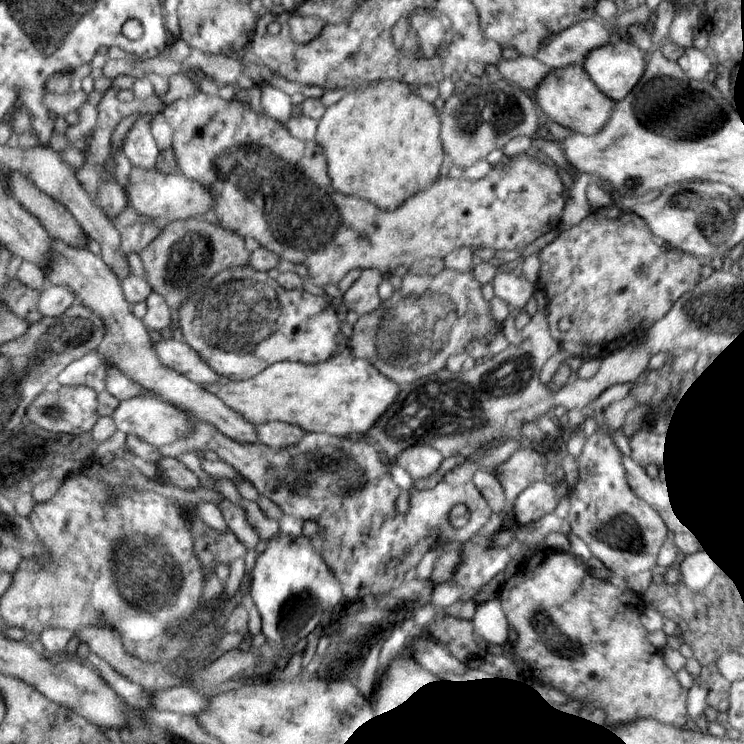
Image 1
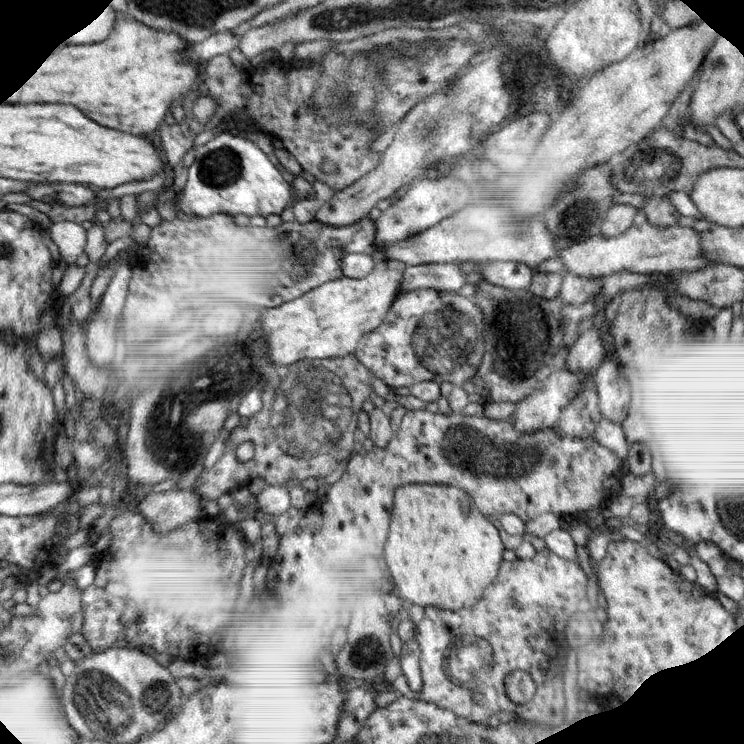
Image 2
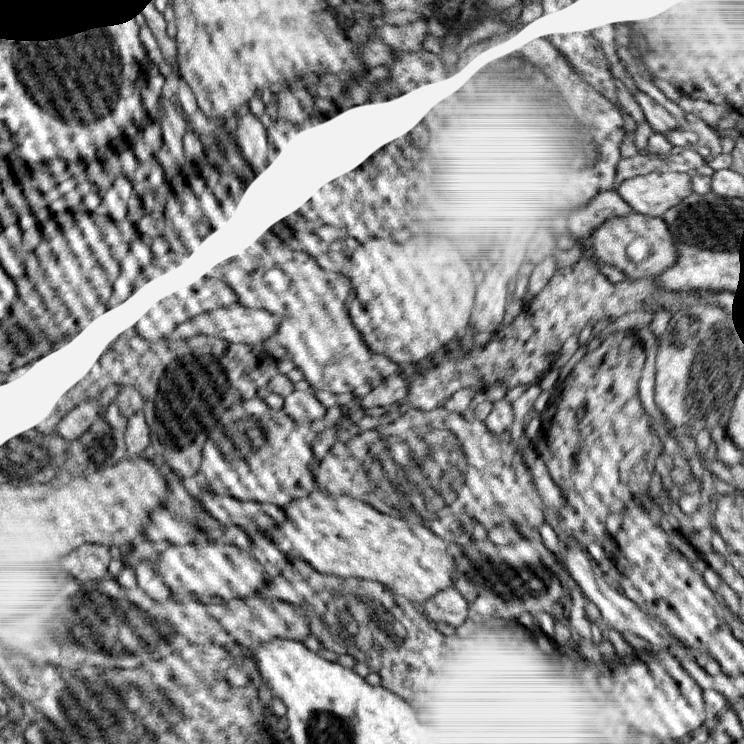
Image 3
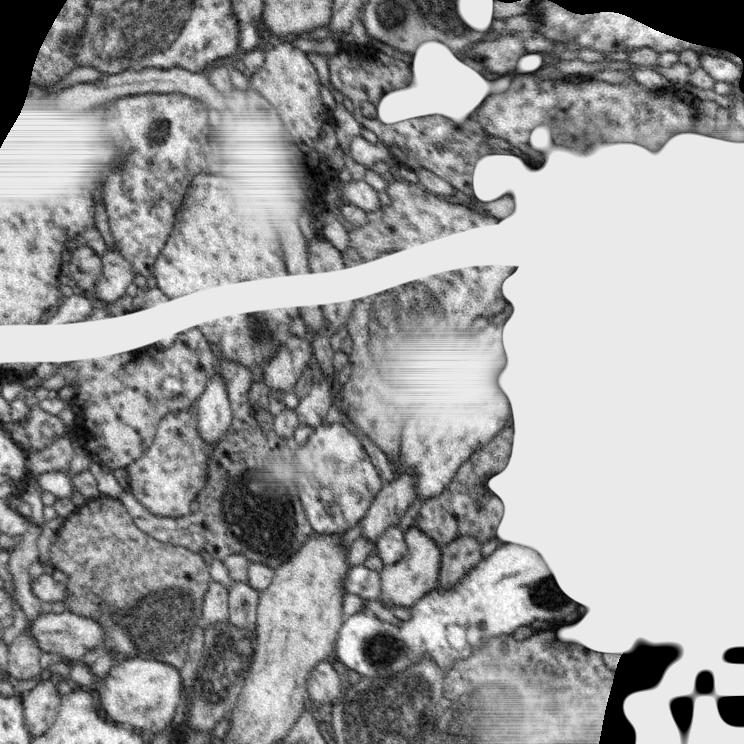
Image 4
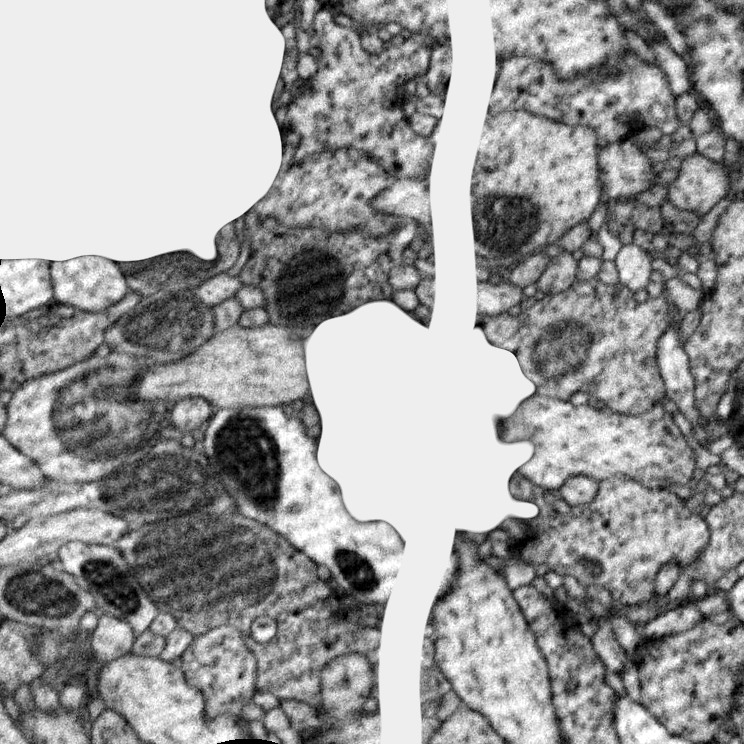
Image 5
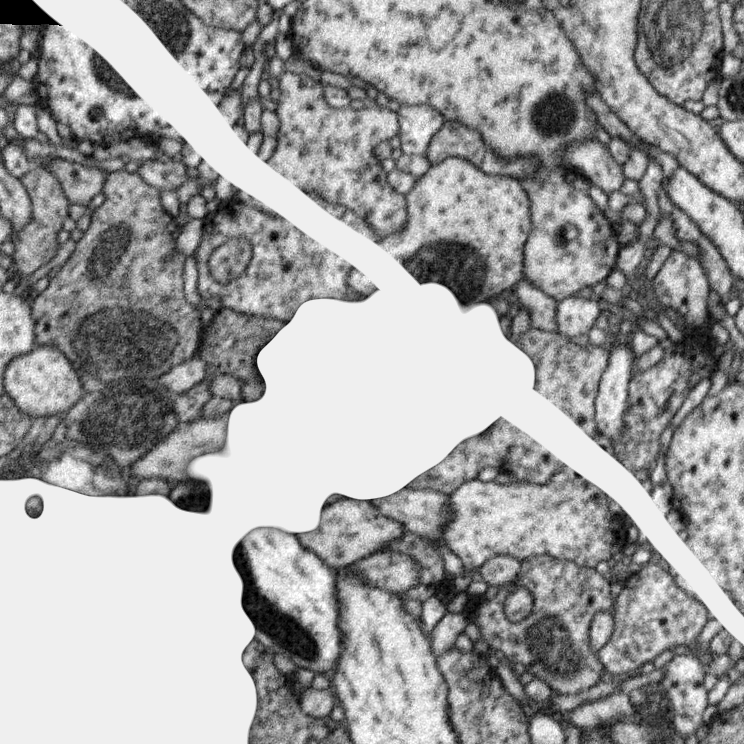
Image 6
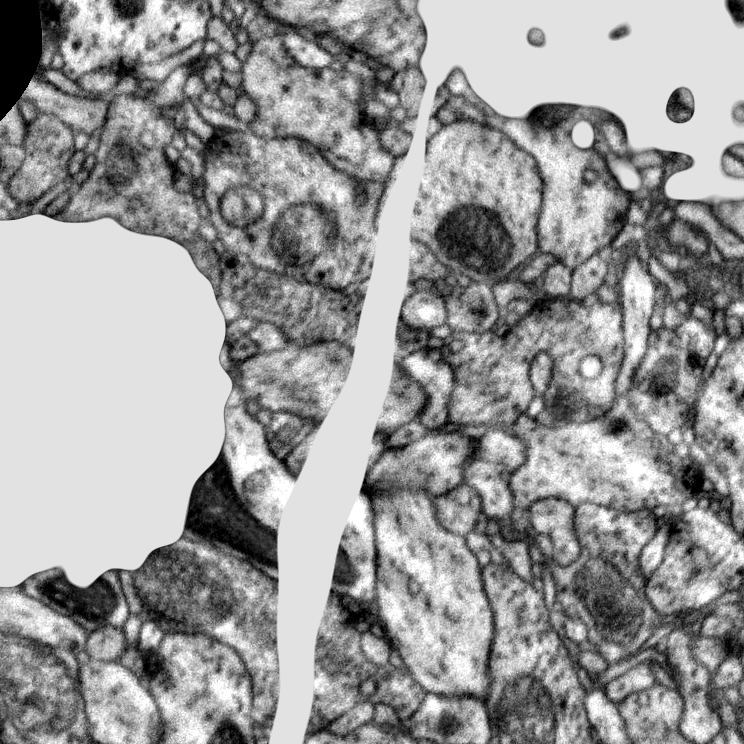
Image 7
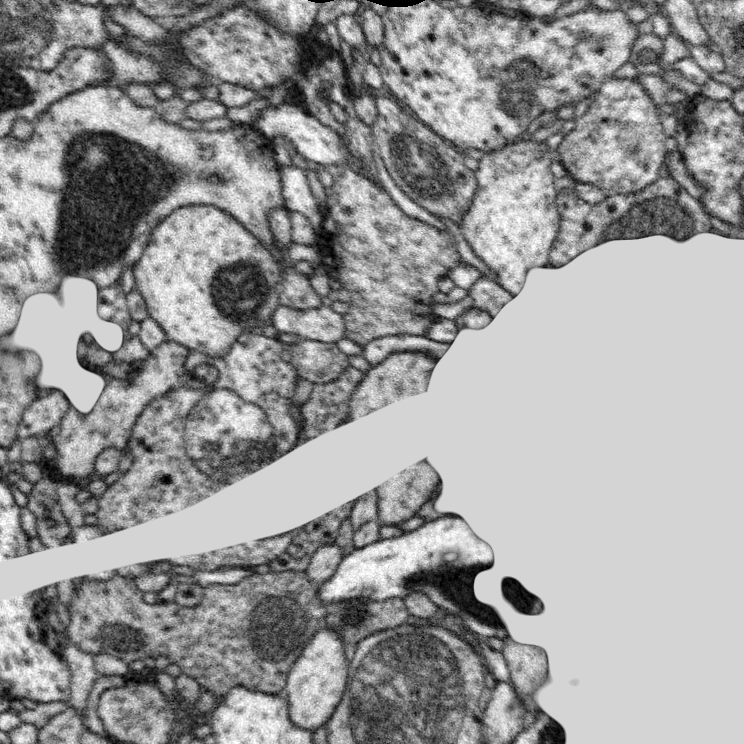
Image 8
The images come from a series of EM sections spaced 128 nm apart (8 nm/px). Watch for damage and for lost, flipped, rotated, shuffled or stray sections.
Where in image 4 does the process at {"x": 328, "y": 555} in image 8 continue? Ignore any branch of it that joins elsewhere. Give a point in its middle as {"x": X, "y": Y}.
{"x": 216, "y": 607}

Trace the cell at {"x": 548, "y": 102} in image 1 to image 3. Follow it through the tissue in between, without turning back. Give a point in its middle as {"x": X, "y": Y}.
{"x": 611, "y": 238}

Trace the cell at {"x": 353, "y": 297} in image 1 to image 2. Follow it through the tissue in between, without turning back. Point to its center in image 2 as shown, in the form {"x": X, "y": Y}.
{"x": 381, "y": 431}

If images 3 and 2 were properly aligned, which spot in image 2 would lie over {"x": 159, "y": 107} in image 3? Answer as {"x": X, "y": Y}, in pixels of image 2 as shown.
{"x": 673, "y": 530}

